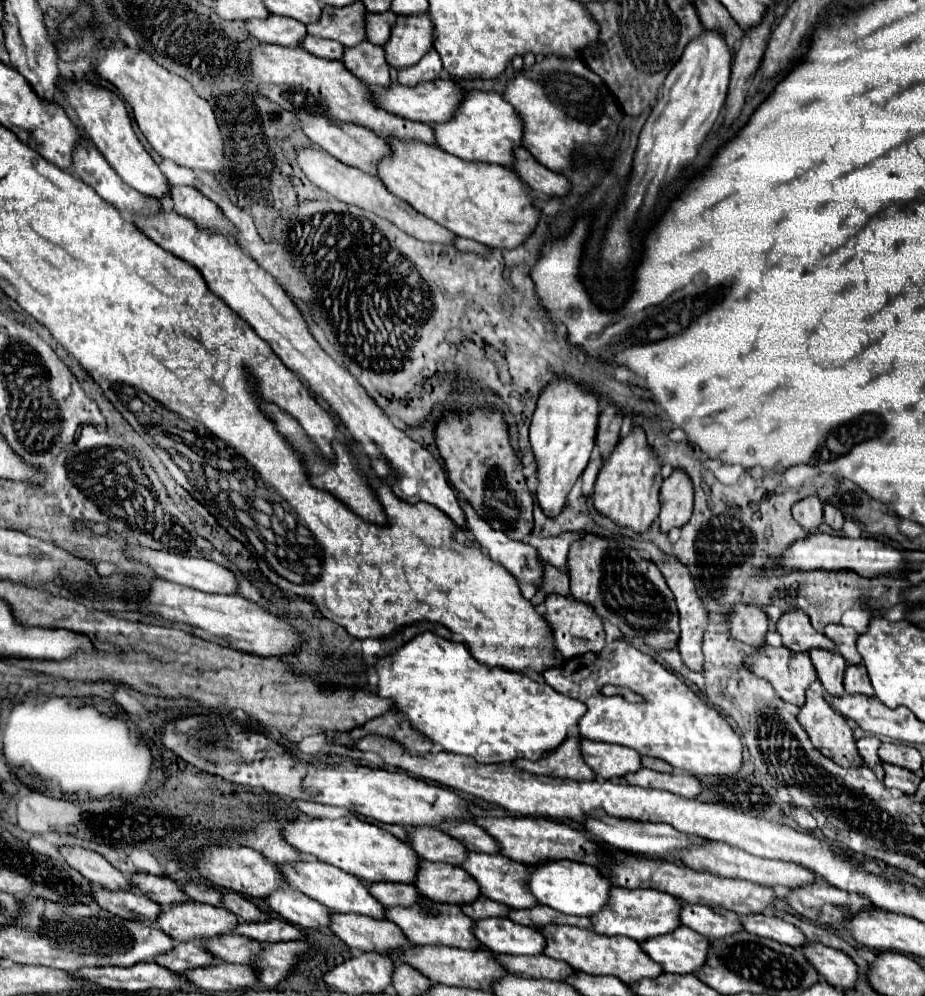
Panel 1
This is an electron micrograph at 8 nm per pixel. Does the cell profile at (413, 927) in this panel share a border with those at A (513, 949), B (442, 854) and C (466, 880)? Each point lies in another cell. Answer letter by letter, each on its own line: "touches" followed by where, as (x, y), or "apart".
A: touches (474, 935)
B: apart
C: touches (442, 901)

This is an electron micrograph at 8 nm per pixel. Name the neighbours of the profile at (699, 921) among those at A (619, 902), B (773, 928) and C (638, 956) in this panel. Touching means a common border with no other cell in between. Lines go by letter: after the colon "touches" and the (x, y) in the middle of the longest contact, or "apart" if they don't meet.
A: touches (679, 914)
B: touches (742, 924)
C: apart

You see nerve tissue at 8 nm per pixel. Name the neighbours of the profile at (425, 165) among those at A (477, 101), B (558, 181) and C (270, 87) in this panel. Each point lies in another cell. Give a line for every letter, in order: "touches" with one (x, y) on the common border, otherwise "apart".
A: touches (471, 160)
B: touches (522, 179)
C: touches (413, 140)

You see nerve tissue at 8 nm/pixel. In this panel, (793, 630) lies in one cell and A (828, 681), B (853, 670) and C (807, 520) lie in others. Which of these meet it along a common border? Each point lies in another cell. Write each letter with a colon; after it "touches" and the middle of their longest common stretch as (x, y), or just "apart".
A: touches (822, 648)
B: apart
C: apart

